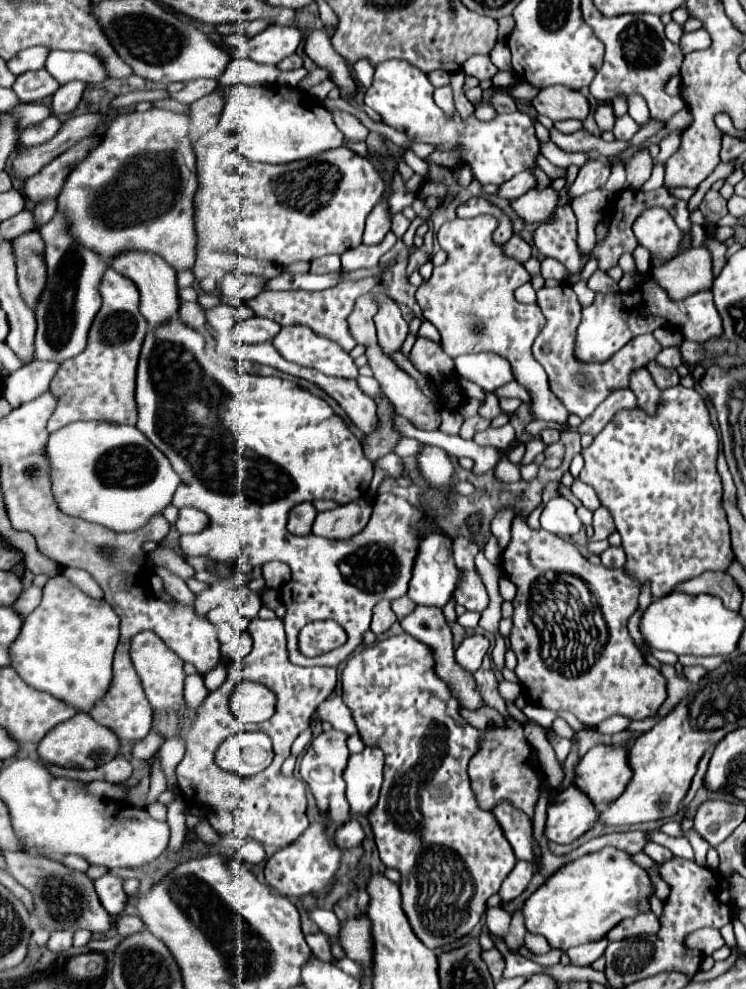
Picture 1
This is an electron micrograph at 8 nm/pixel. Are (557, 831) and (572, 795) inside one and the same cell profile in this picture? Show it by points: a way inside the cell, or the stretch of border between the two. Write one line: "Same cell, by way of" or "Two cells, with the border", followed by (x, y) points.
Same cell, by way of (576, 816)

